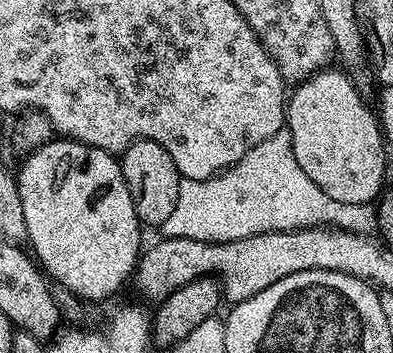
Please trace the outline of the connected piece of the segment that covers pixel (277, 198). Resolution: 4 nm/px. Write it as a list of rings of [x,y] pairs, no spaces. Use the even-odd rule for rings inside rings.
[[[277,131],[268,141],[260,141],[239,163],[217,174],[212,179],[196,181],[182,179],[179,185],[176,205],[164,221],[160,231],[168,239],[191,239],[205,243],[227,243],[253,235],[263,235],[273,231],[299,231],[301,227],[340,227],[344,231],[370,233],[376,227],[376,211],[369,203],[341,203],[332,201],[296,161],[292,153],[292,137],[289,131]]]

